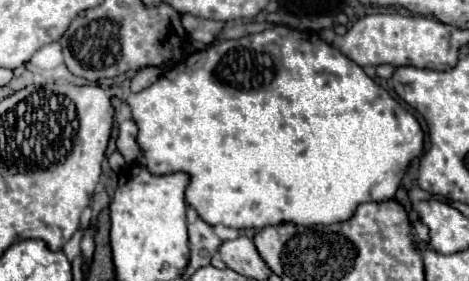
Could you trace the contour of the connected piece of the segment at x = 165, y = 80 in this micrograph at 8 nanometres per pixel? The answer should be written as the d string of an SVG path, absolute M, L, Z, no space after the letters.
M276 26L252 36L244 36L238 40L224 40L206 50L190 54L186 60L172 66L164 76L154 82L154 86L130 94L126 100L132 118L138 124L138 144L144 150L146 166L152 174L168 174L168 172L186 172L190 174L190 184L186 188L186 202L196 208L200 218L210 226L224 224L230 228L266 228L282 222L294 222L300 226L314 224L334 224L348 220L354 210L364 202L384 202L396 196L400 188L402 176L408 170L410 162L422 154L424 148L424 132L416 116L398 100L394 100L388 90L378 86L362 66L352 62L346 54L342 54L336 46L324 42L314 32L300 32L286 26Z

